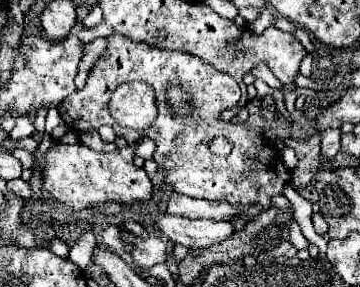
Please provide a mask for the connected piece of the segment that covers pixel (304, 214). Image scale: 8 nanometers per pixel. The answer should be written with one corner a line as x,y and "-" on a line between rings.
290,184
284,186
282,194
290,200
292,208
294,208
294,218
298,222
298,226
302,228
302,234
306,236
306,240
312,240
318,248
320,248
320,258
324,258
324,250
326,250
326,240
316,234
314,226
312,226
312,204
308,200
304,200

